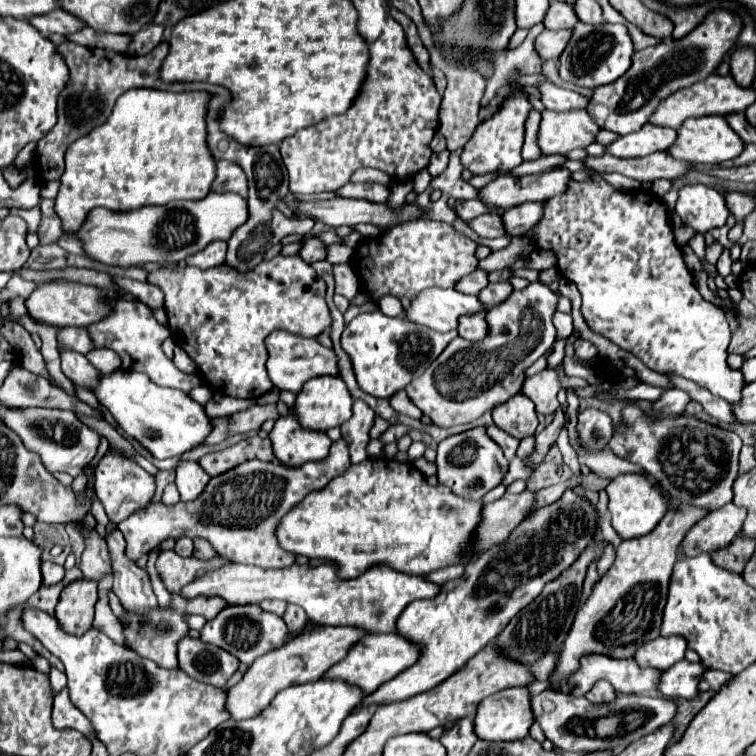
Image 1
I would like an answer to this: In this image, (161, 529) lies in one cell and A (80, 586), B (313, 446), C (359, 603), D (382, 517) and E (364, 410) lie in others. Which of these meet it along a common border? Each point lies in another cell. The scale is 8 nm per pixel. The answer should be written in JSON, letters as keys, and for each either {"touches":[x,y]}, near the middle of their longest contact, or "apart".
{"A":"apart","B":{"touches":[305,462]},"C":{"touches":[263,567]},"D":{"touches":[297,503]},"E":{"touches":[348,449]}}

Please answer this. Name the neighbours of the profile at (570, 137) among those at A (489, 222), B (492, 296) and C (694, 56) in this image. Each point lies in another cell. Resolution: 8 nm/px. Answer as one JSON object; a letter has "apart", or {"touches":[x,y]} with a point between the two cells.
{"A":"apart","B":"apart","C":{"touches":[593,119]}}

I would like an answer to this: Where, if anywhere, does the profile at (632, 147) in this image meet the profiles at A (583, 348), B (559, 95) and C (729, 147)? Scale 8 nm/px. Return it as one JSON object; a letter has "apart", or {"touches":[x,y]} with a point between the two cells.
{"A":"apart","B":"apart","C":{"touches":[674,141]}}

